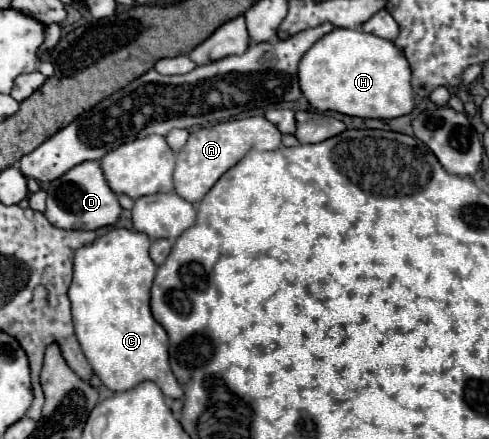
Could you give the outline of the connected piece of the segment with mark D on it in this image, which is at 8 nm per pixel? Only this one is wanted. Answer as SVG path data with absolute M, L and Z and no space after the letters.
M89 160L73 166L69 172L65 172L61 178L53 180L47 188L47 210L45 218L55 228L65 230L97 230L103 226L113 226L121 214L121 206L117 200L117 194L109 188L101 162Z

